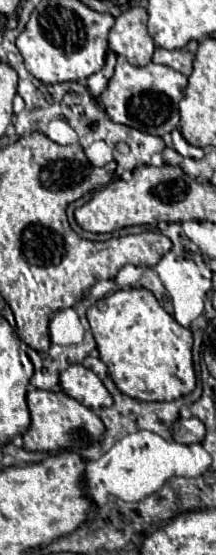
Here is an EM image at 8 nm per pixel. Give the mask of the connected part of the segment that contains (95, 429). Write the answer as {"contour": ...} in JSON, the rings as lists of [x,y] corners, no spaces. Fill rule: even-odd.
{"contour":[[[35,389],[27,393],[27,405],[31,411],[31,425],[23,435],[25,449],[27,451],[47,451],[47,453],[59,453],[67,449],[85,449],[95,445],[103,433],[105,425],[103,421],[85,405],[75,401],[63,391],[41,391]]]}

